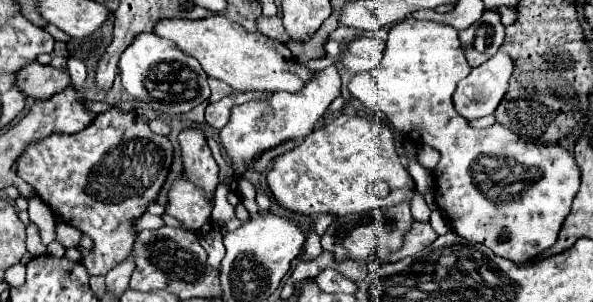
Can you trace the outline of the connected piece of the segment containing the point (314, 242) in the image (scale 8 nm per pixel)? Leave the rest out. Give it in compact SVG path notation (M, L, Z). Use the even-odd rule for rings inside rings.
M310 227L310 235L308 235L308 239L306 239L306 249L304 249L304 261L312 261L316 255L318 255L318 251L322 251L322 247L320 247L320 237L318 235L314 235L314 231L312 231L312 227Z

